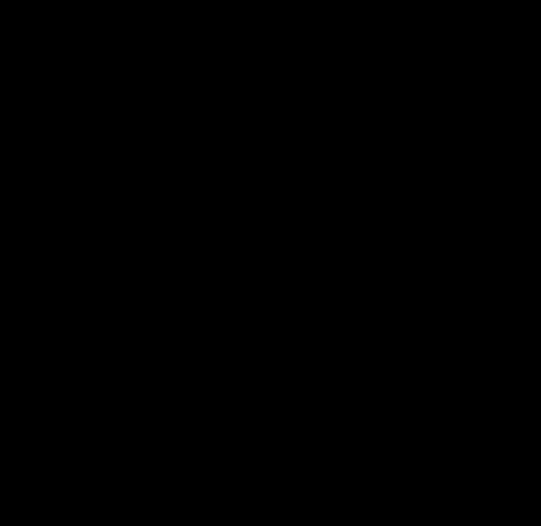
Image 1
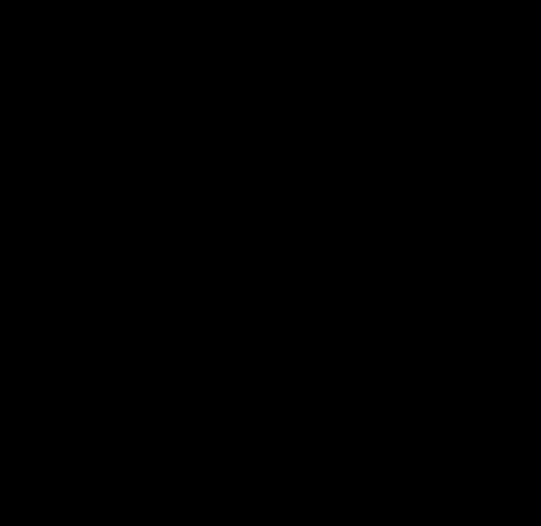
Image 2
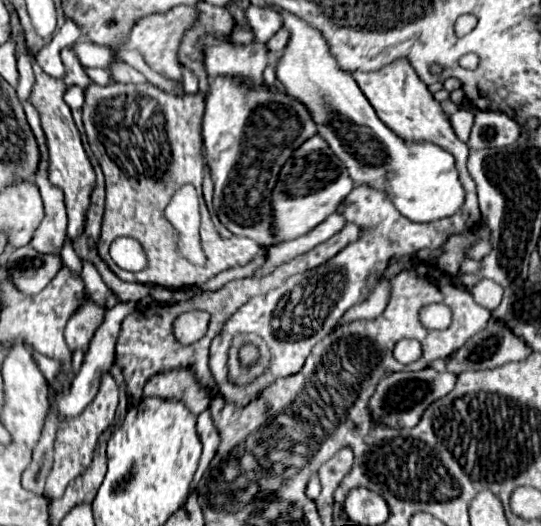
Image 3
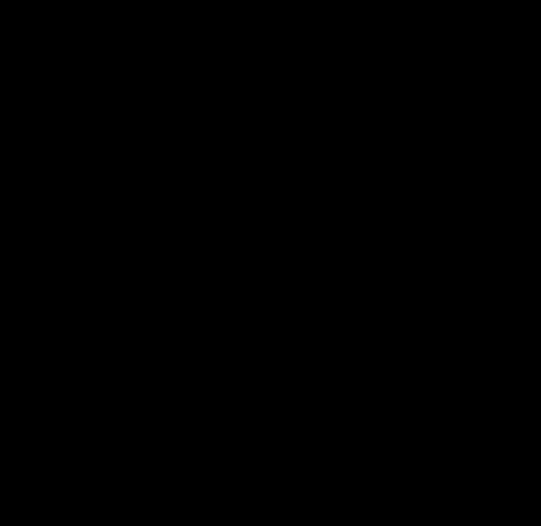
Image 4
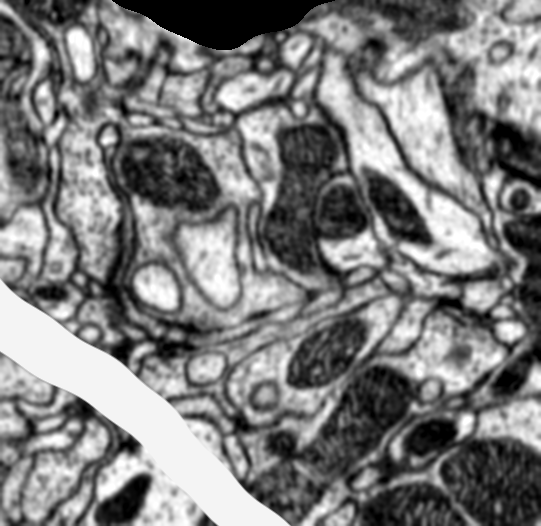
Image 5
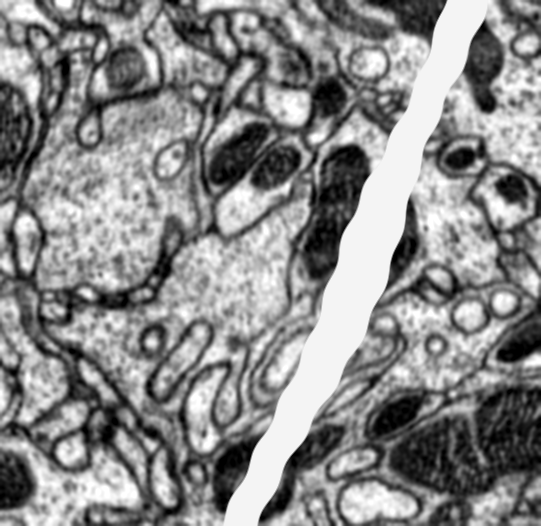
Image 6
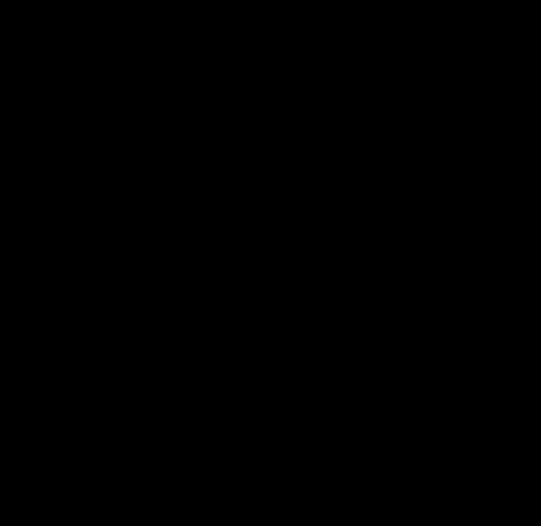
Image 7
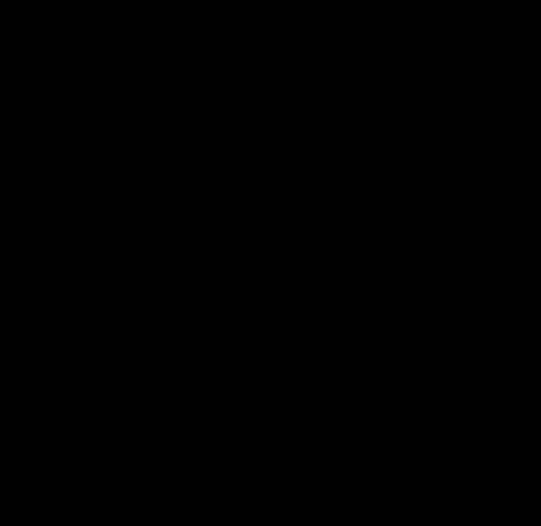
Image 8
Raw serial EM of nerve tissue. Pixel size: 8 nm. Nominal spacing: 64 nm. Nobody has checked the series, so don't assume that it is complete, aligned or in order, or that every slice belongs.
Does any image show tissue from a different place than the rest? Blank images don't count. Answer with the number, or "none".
none

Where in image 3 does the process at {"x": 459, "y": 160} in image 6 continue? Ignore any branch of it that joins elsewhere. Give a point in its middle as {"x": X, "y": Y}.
{"x": 493, "y": 130}

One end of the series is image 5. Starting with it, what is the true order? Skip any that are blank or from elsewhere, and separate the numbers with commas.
5, 3, 6

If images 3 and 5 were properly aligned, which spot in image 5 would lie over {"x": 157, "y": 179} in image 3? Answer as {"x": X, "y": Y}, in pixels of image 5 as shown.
{"x": 192, "y": 196}

